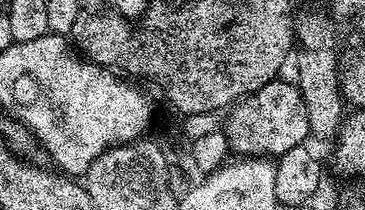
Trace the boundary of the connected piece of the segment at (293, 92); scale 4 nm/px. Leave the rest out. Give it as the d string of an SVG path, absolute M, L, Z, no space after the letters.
M295 82L267 83L262 85L252 95L245 95L227 112L228 120L223 120L222 130L228 139L228 146L237 156L240 157L279 157L286 153L288 149L295 146L305 145L309 138L309 128L307 121L306 105L303 104L303 98Z

